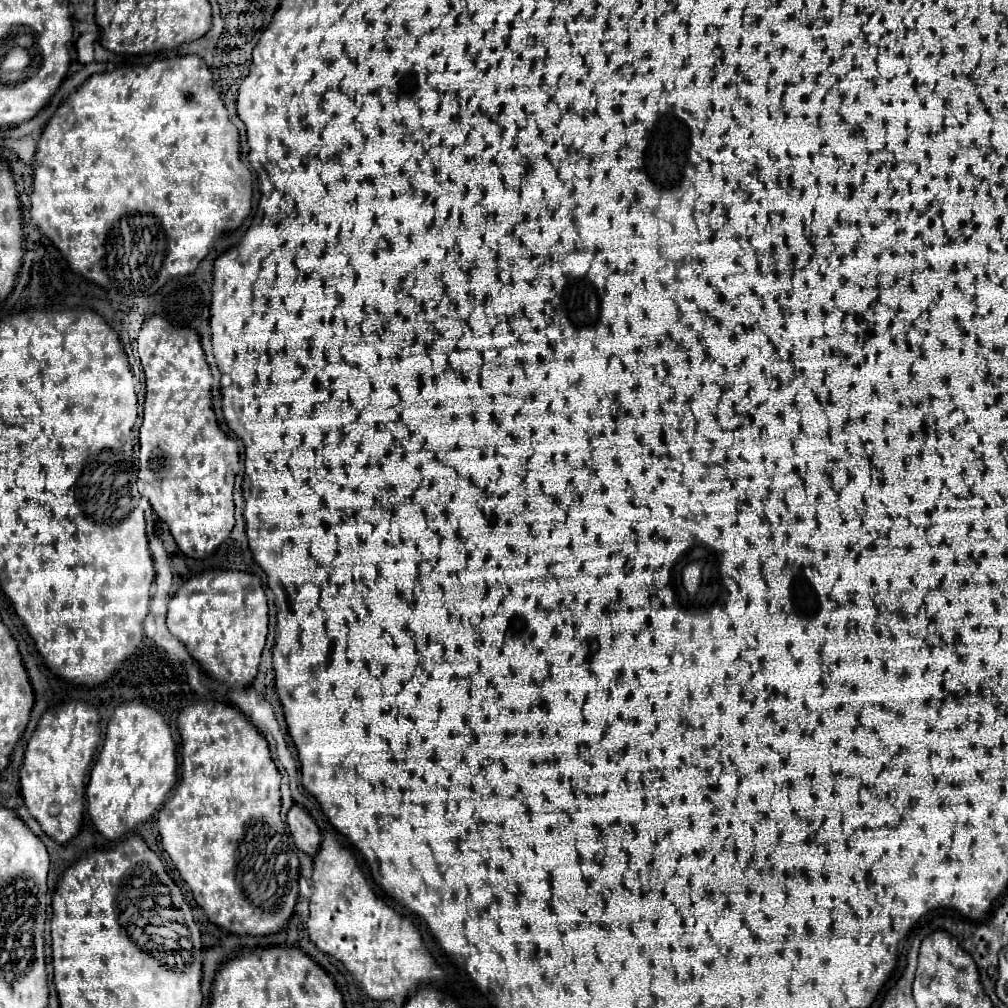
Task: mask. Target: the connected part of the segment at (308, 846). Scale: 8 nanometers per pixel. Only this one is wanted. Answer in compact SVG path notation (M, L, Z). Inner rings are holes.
M294 805L288 811L288 827L294 837L294 843L300 851L314 857L320 849L320 831L318 825L312 821L312 817L298 805Z

